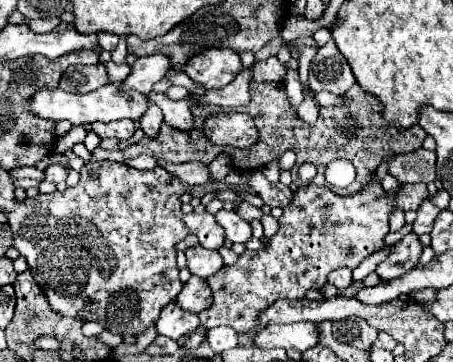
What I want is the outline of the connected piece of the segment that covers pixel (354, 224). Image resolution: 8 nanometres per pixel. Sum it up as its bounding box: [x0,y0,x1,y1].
[198,175,428,335]

